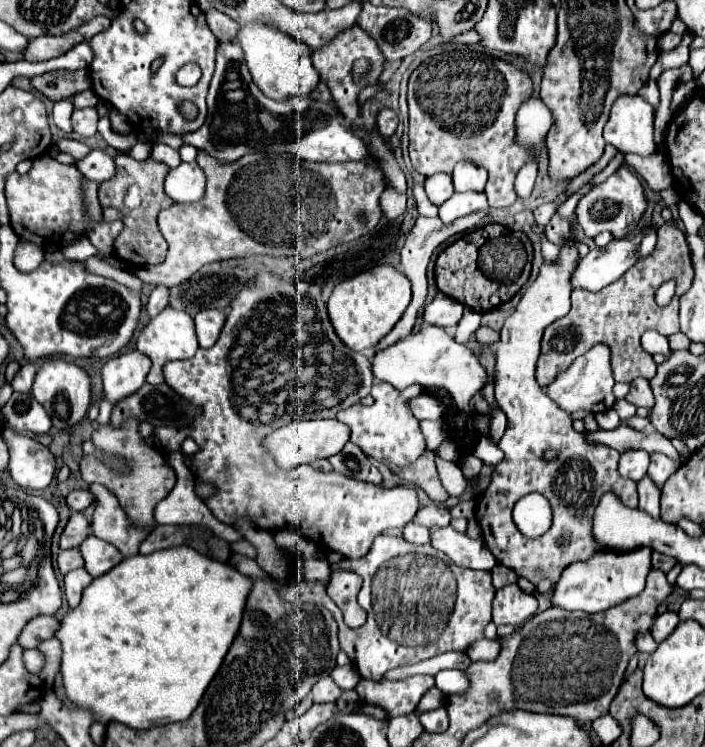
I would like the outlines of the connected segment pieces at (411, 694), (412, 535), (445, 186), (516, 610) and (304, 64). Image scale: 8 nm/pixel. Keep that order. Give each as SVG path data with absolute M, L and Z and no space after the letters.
M414 675L402 681L366 681L362 679L354 689L362 701L380 705L390 717L408 715L416 709L422 695L434 687L432 675Z
M408 523L408 525L404 527L402 537L404 537L406 541L414 543L414 545L422 545L422 543L428 543L428 541L430 541L428 529L422 527L422 525L416 525L416 523Z
M438 173L438 175L434 175L434 177L428 177L426 183L424 183L424 189L426 189L428 199L430 199L434 205L442 205L442 203L454 193L452 177L450 177L450 175L444 175L444 173Z
M516 583L506 585L496 591L492 601L492 621L496 625L522 625L528 617L532 617L538 609L538 601L534 595L524 593Z
M244 25L238 31L238 41L240 47L244 51L244 61L250 69L250 75L254 79L254 83L260 87L260 91L276 101L284 101L284 99L292 99L292 97L308 97L318 81L320 75L312 65L310 59L310 49L300 45L296 39L292 39L286 33L278 33L276 29L272 29L270 25Z

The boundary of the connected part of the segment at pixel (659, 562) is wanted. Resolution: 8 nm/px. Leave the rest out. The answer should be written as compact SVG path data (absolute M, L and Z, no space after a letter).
M654 550L652 551L651 563L654 569L662 569L664 573L668 573L668 571L676 565L676 561L674 561L674 559L670 559L670 557L662 555Z

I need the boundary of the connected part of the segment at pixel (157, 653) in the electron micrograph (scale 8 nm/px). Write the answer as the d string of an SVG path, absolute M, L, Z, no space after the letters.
M178 545L178 547L170 547L164 551L154 551L150 555L134 555L124 559L120 565L116 565L114 569L110 569L106 575L96 577L82 595L82 601L78 607L70 609L62 621L60 621L60 629L56 631L56 639L62 643L62 657L60 657L60 673L62 673L62 681L64 681L64 689L66 689L66 697L78 707L78 709L86 709L92 713L92 719L96 723L108 725L110 721L122 723L130 729L150 729L156 725L168 725L174 721L184 721L192 715L192 711L198 707L206 687L210 685L212 677L216 675L216 671L220 669L224 655L228 653L240 621L242 621L242 611L246 605L246 597L250 593L252 581L246 575L240 575L234 567L210 559L202 553L198 553L196 549L188 547L188 545Z

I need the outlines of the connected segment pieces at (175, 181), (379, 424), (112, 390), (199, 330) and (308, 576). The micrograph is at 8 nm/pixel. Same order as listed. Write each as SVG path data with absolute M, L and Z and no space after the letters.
M196 161L180 163L166 175L166 195L174 203L194 203L204 195L204 173Z
M378 383L378 399L374 401L374 405L366 407L366 405L356 403L356 405L340 411L336 415L336 419L346 423L352 429L350 441L356 443L366 455L370 455L378 461L388 461L398 467L404 467L408 463L414 463L426 451L426 443L424 443L424 435L420 431L418 419L410 413L410 409L406 405L406 401L422 393L423 388L418 384L400 390L394 389L392 385L386 385L386 383Z
M138 349L110 357L100 369L106 399L110 403L116 403L136 393L146 383L150 365L152 365L150 357L146 357L144 353L138 353Z
M204 309L194 317L194 321L196 321L196 335L200 341L200 347L208 349L216 343L222 331L222 325L226 323L226 315L216 309Z
M306 559L304 561L304 579L312 581L328 581L330 579L330 565L322 559Z

